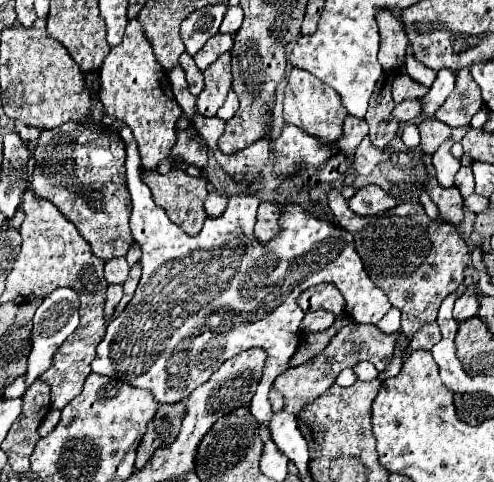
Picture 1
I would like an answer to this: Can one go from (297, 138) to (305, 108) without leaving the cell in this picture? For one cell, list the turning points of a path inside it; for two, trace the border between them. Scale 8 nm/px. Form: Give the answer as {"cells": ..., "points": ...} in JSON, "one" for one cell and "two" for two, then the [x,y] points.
{"cells":"two","points":[[286,124],[297,125],[297,127],[304,129],[305,133],[310,133],[320,140],[329,143],[337,142]]}

